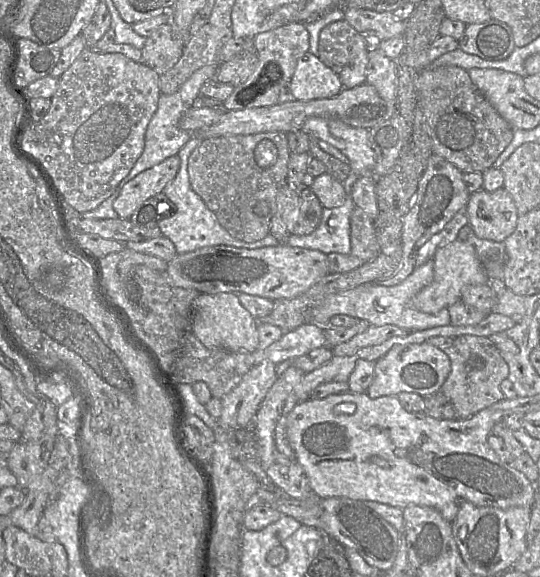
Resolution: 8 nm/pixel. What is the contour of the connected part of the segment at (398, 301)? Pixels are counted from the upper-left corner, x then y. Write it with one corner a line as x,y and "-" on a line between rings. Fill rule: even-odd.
434,262
415,267
414,271
400,284
381,286
375,283
365,283
352,290
328,296
319,307
311,309
311,323
318,326
329,326
329,321
336,315
349,315
359,320
366,320
371,325
396,325
409,331
420,331
433,327
451,324
448,308
436,314
429,314
415,309
412,305
414,296
429,285
434,276

